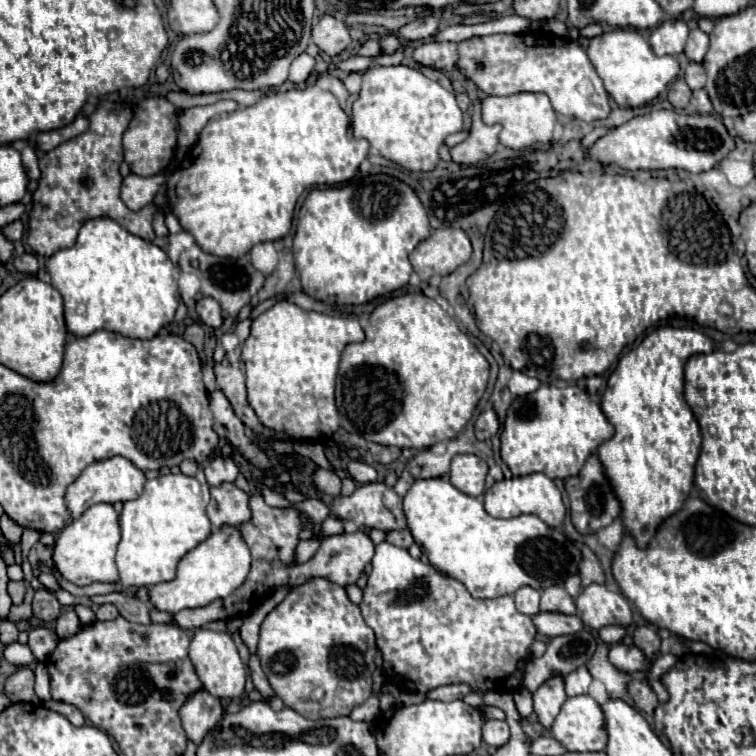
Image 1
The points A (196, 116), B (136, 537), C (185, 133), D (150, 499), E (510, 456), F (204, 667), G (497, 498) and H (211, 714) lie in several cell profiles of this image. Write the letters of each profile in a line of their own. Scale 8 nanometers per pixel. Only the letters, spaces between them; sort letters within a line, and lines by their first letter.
A C
B D
E
F
G
H

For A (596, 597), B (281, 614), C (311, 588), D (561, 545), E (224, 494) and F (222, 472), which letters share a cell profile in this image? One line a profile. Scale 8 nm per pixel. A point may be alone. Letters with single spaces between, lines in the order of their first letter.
A
B C
D
E
F

